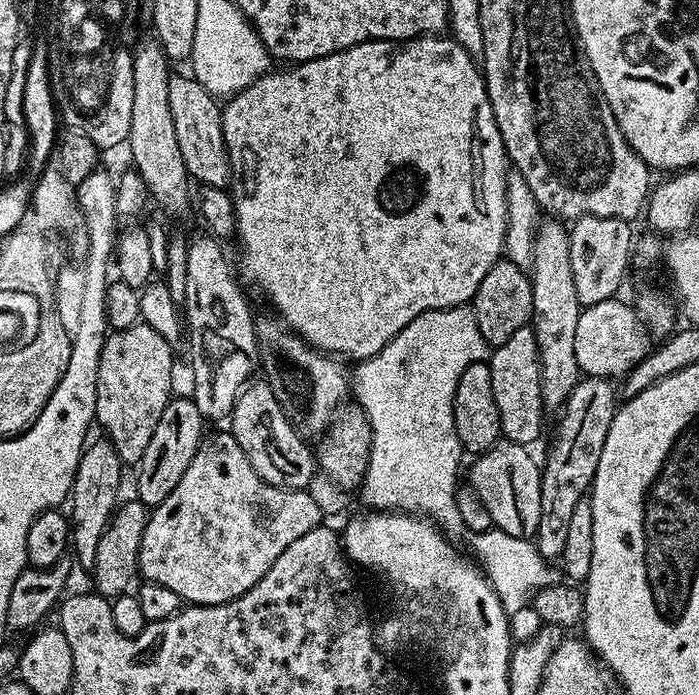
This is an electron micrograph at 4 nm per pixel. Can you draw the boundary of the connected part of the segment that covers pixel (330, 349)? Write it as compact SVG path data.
M433 34L431 36L417 36L414 40L367 40L358 46L335 52L329 56L319 56L313 60L296 62L291 66L281 67L284 68L281 72L269 70L264 75L259 76L253 84L246 86L241 92L237 92L235 96L231 97L223 105L220 113L224 145L228 151L230 195L236 211L234 236L235 239L240 239L240 248L244 251L244 257L240 260L240 268L244 271L244 276L250 283L257 284L272 299L273 306L277 308L275 311L278 313L279 319L283 320L297 336L301 336L313 348L318 348L320 351L327 352L337 358L347 358L352 362L368 360L374 354L378 354L378 350L385 348L410 321L418 318L418 314L438 310L439 308L458 308L467 305L474 298L478 286L482 286L482 278L486 278L490 266L494 266L494 262L501 259L504 250L504 235L506 234L506 182L508 181L510 161L507 152L504 150L502 134L498 130L494 110L490 106L490 98L484 85L484 73L481 65L460 45L459 40L455 38L447 40L446 37L447 35L444 34Z

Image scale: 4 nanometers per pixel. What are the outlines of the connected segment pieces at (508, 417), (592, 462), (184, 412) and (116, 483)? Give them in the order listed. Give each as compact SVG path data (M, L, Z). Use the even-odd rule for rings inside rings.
M531 327L518 330L507 342L502 342L502 346L491 349L486 363L494 386L494 402L498 402L501 437L515 444L532 446L544 428L546 409L542 402L538 342Z
M584 376L574 386L564 407L559 409L560 421L552 436L548 457L542 460L542 514L538 518L538 530L534 537L537 549L549 562L559 561L562 550L566 550L566 537L574 506L578 506L578 502L589 495L598 462L602 462L602 446L606 446L606 434L610 434L617 407L618 388L611 379Z
M173 398L168 401L166 410L162 410L162 418L158 418L158 426L154 426L154 438L150 438L150 446L146 446L146 454L142 454L136 472L135 495L149 506L160 504L170 498L170 490L182 482L182 474L186 474L186 466L194 462L194 454L200 441L206 435L206 417L198 410L191 398Z
M107 438L93 439L80 455L76 467L76 477L72 480L70 493L70 548L76 551L76 560L90 570L94 566L94 558L98 554L98 542L102 542L102 534L108 529L112 521L112 514L121 503L120 496L120 471L122 465L114 446Z

